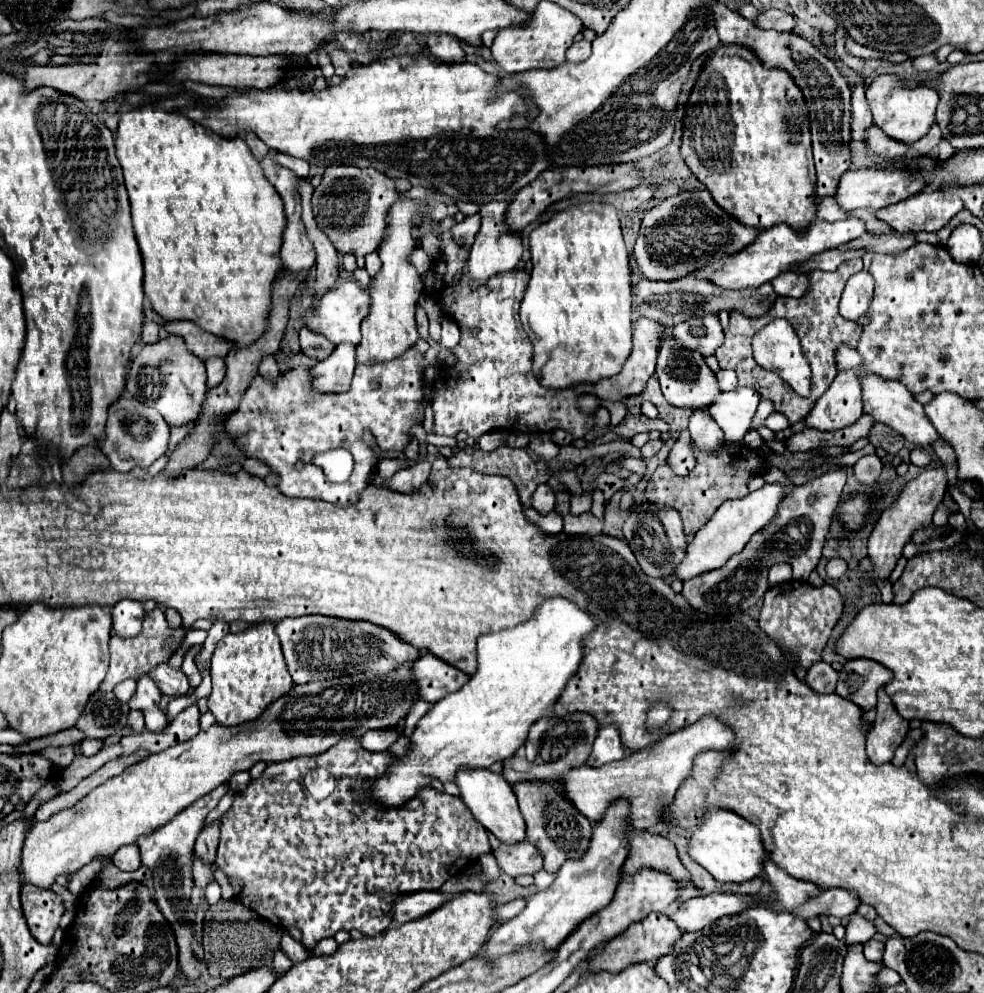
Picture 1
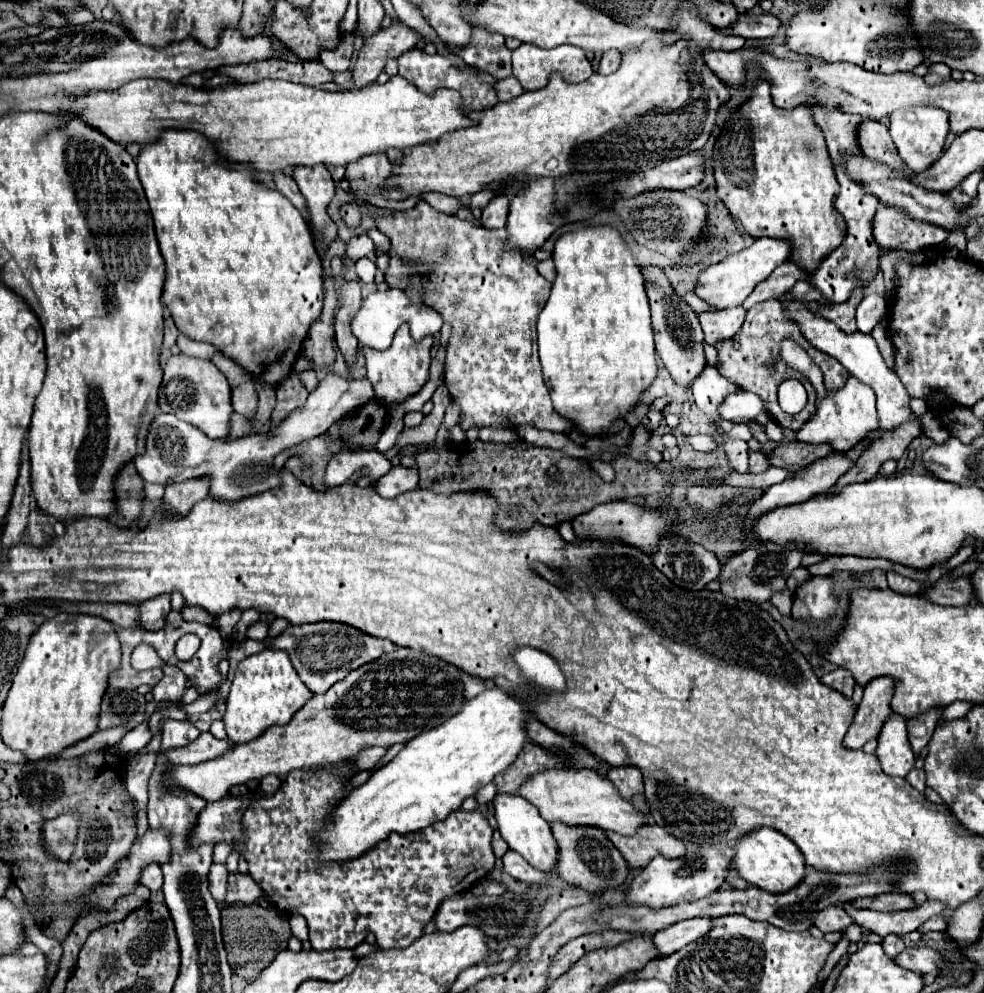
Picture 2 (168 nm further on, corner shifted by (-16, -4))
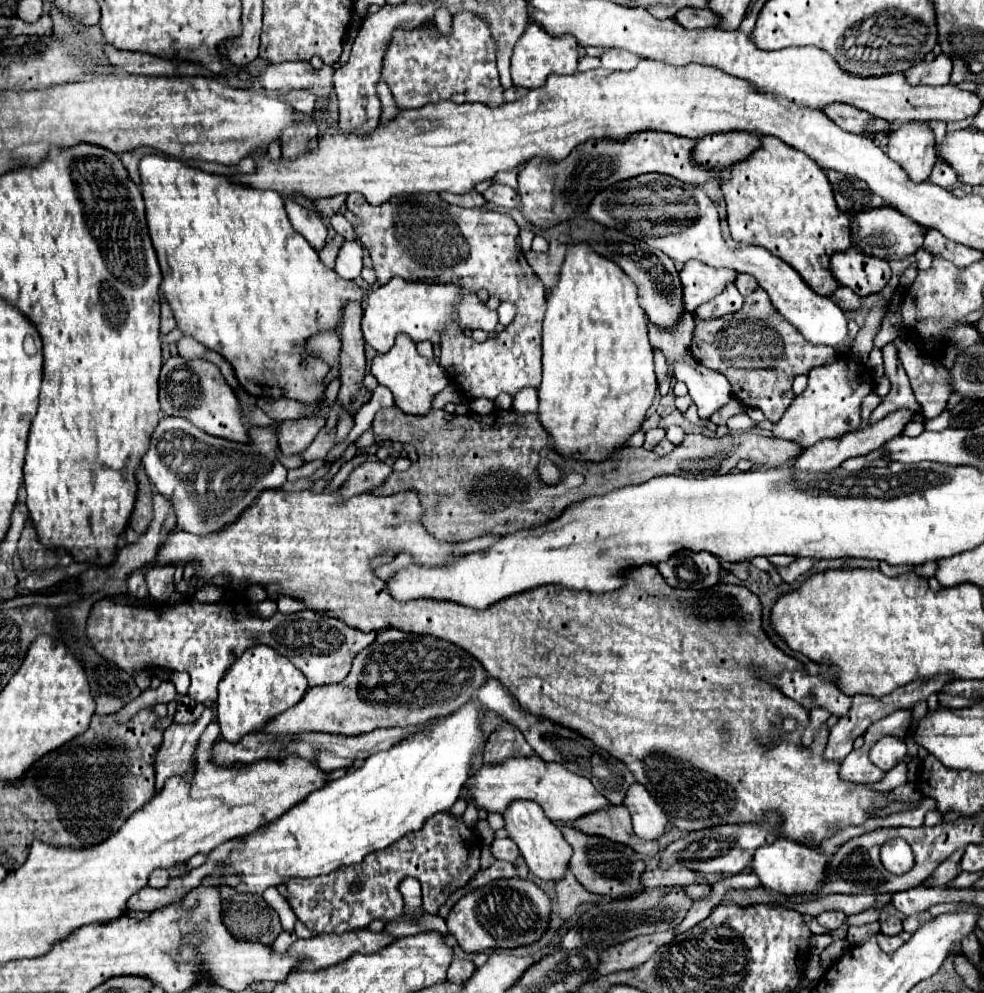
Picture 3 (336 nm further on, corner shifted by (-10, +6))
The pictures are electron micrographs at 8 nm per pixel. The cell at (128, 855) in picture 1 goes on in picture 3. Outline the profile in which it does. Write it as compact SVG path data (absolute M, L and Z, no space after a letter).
M156 869L152 875L150 875L150 881L148 885L150 887L166 887L168 885L168 871L166 869Z

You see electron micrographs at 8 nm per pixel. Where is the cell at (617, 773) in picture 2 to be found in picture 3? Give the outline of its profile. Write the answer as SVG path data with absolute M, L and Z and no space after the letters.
M634 783L624 799L626 809L632 815L634 833L642 839L660 839L668 833L668 817L664 809L654 801L654 797L642 787L640 783Z

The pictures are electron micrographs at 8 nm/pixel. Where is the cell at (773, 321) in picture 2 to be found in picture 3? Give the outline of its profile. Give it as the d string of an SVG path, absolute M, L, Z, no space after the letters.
M760 287L744 299L738 313L730 313L714 321L700 321L694 317L694 323L694 341L690 343L690 353L694 349L694 359L722 373L734 389L734 399L746 407L762 409L772 423L784 415L796 397L792 393L794 377L808 375L810 369L836 359L834 349L826 345L810 345L810 341L806 341L796 327L788 325L774 309L768 293Z

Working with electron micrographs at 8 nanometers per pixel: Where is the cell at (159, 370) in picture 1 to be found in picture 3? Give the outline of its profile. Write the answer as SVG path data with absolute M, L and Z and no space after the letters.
M180 355L170 357L162 365L160 373L160 405L164 415L186 417L192 425L212 437L222 437L236 443L246 441L248 425L242 421L238 397L234 395L232 387L224 381L220 369L214 363L208 363L204 359L186 361Z

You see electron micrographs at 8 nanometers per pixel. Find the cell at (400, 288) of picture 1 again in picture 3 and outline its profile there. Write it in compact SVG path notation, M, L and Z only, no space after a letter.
M398 335L394 347L388 353L382 353L372 361L370 373L378 379L380 385L384 385L392 391L396 407L406 415L420 415L422 417L422 415L430 413L432 399L448 385L446 371L434 359L422 357L416 351L414 341L410 341L410 337L406 337L406 335Z

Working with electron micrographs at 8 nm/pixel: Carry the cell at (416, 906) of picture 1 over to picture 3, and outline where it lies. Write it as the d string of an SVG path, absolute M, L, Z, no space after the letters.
M496 879L480 889L466 893L450 911L446 925L466 953L488 949L514 949L536 943L548 929L552 903L550 897L528 879Z

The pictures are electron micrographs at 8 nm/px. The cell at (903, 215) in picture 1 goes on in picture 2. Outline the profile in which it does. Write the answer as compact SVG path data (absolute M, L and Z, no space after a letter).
M880 205L874 217L874 239L882 249L920 251L924 247L940 245L950 235L934 223L912 219L906 211Z

